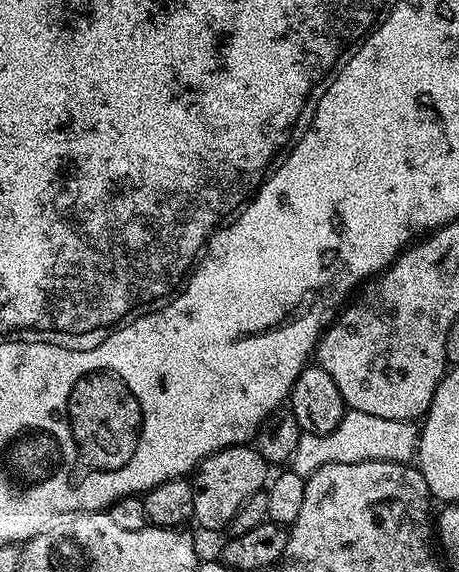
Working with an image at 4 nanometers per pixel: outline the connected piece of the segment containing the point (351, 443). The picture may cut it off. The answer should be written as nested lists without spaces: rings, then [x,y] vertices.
[[[347,410],[340,425],[331,433],[322,435],[304,433],[292,461],[298,473],[304,477],[328,464],[356,464],[370,460],[409,462],[417,452],[419,434],[419,428],[409,420],[392,421],[391,418]]]

